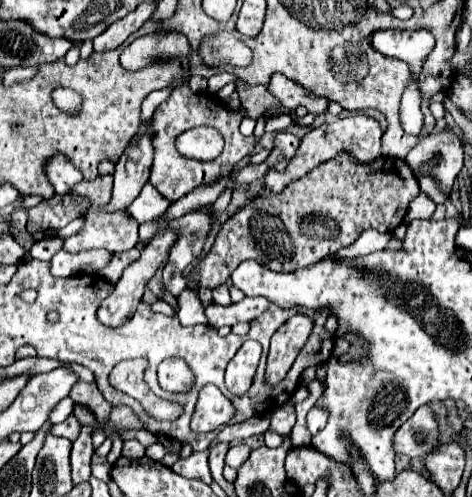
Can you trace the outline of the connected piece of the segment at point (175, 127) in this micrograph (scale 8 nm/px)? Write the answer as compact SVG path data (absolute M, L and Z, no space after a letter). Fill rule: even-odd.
M182 84L178 88L172 90L170 98L166 102L162 102L154 116L152 116L152 146L154 146L154 164L152 164L152 174L150 174L150 182L154 184L154 188L168 198L170 202L180 200L182 196L186 196L188 192L192 192L194 188L202 186L202 184L212 184L224 176L228 176L232 172L232 168L246 156L250 156L254 152L254 136L242 136L238 126L240 126L242 114L240 112L232 112L230 108L226 108L216 96L204 92L204 94L194 94L190 90L188 84ZM190 126L212 126L216 130L222 132L226 146L224 152L210 162L198 162L198 160L188 160L184 158L178 150L176 150L176 138L188 130Z

